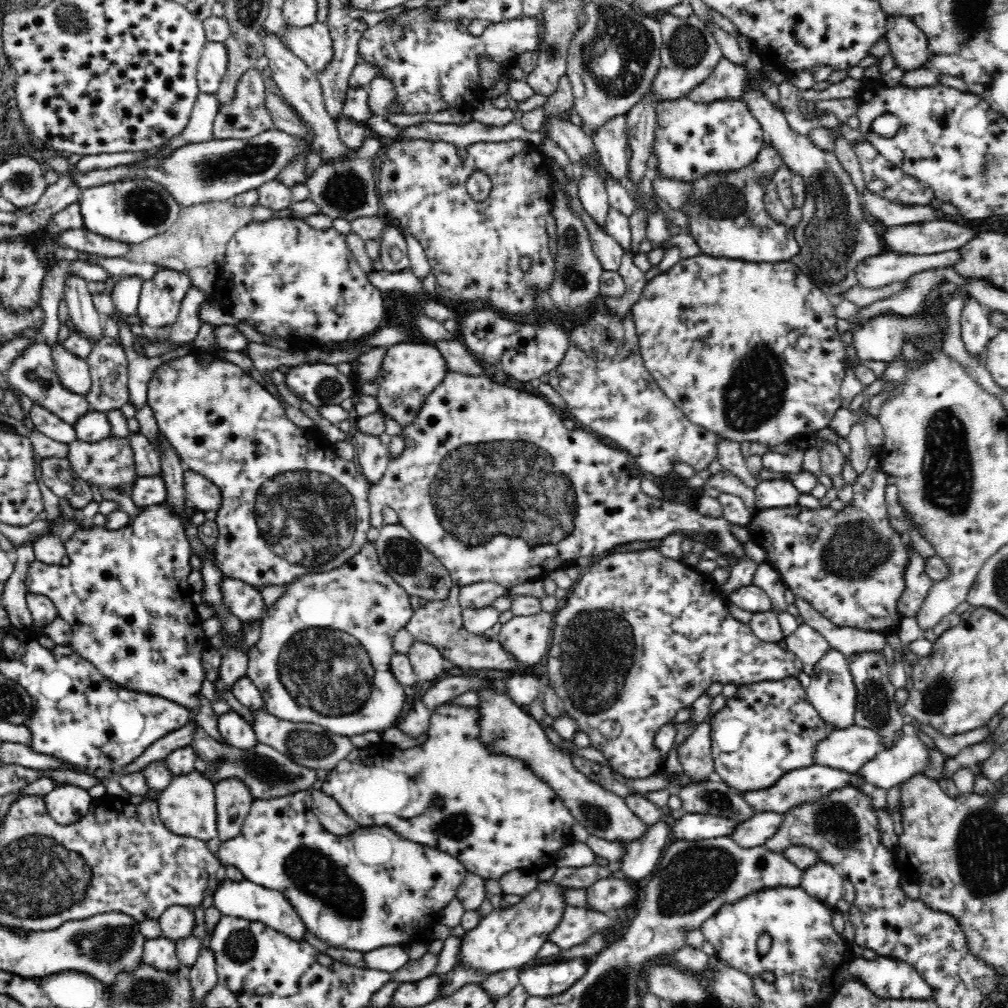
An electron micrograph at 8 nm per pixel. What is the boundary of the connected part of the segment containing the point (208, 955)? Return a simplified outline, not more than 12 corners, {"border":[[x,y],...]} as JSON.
{"border":[[200,948],[190,967],[193,1005],[218,984],[215,954]]}

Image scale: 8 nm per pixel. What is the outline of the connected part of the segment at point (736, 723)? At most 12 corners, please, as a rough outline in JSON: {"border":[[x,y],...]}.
{"border":[[797,675],[738,685],[709,725],[739,795],[816,764],[836,730]]}

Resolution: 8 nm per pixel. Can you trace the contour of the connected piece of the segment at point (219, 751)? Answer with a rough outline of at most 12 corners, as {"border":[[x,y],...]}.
{"border":[[202,728],[165,760],[213,786],[270,800],[311,790],[312,768],[258,741],[240,749]]}

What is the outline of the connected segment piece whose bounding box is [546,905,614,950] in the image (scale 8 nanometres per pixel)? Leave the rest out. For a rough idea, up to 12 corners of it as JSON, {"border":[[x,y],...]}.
{"border":[[564,906],[546,941],[562,950],[614,928],[613,913]]}

